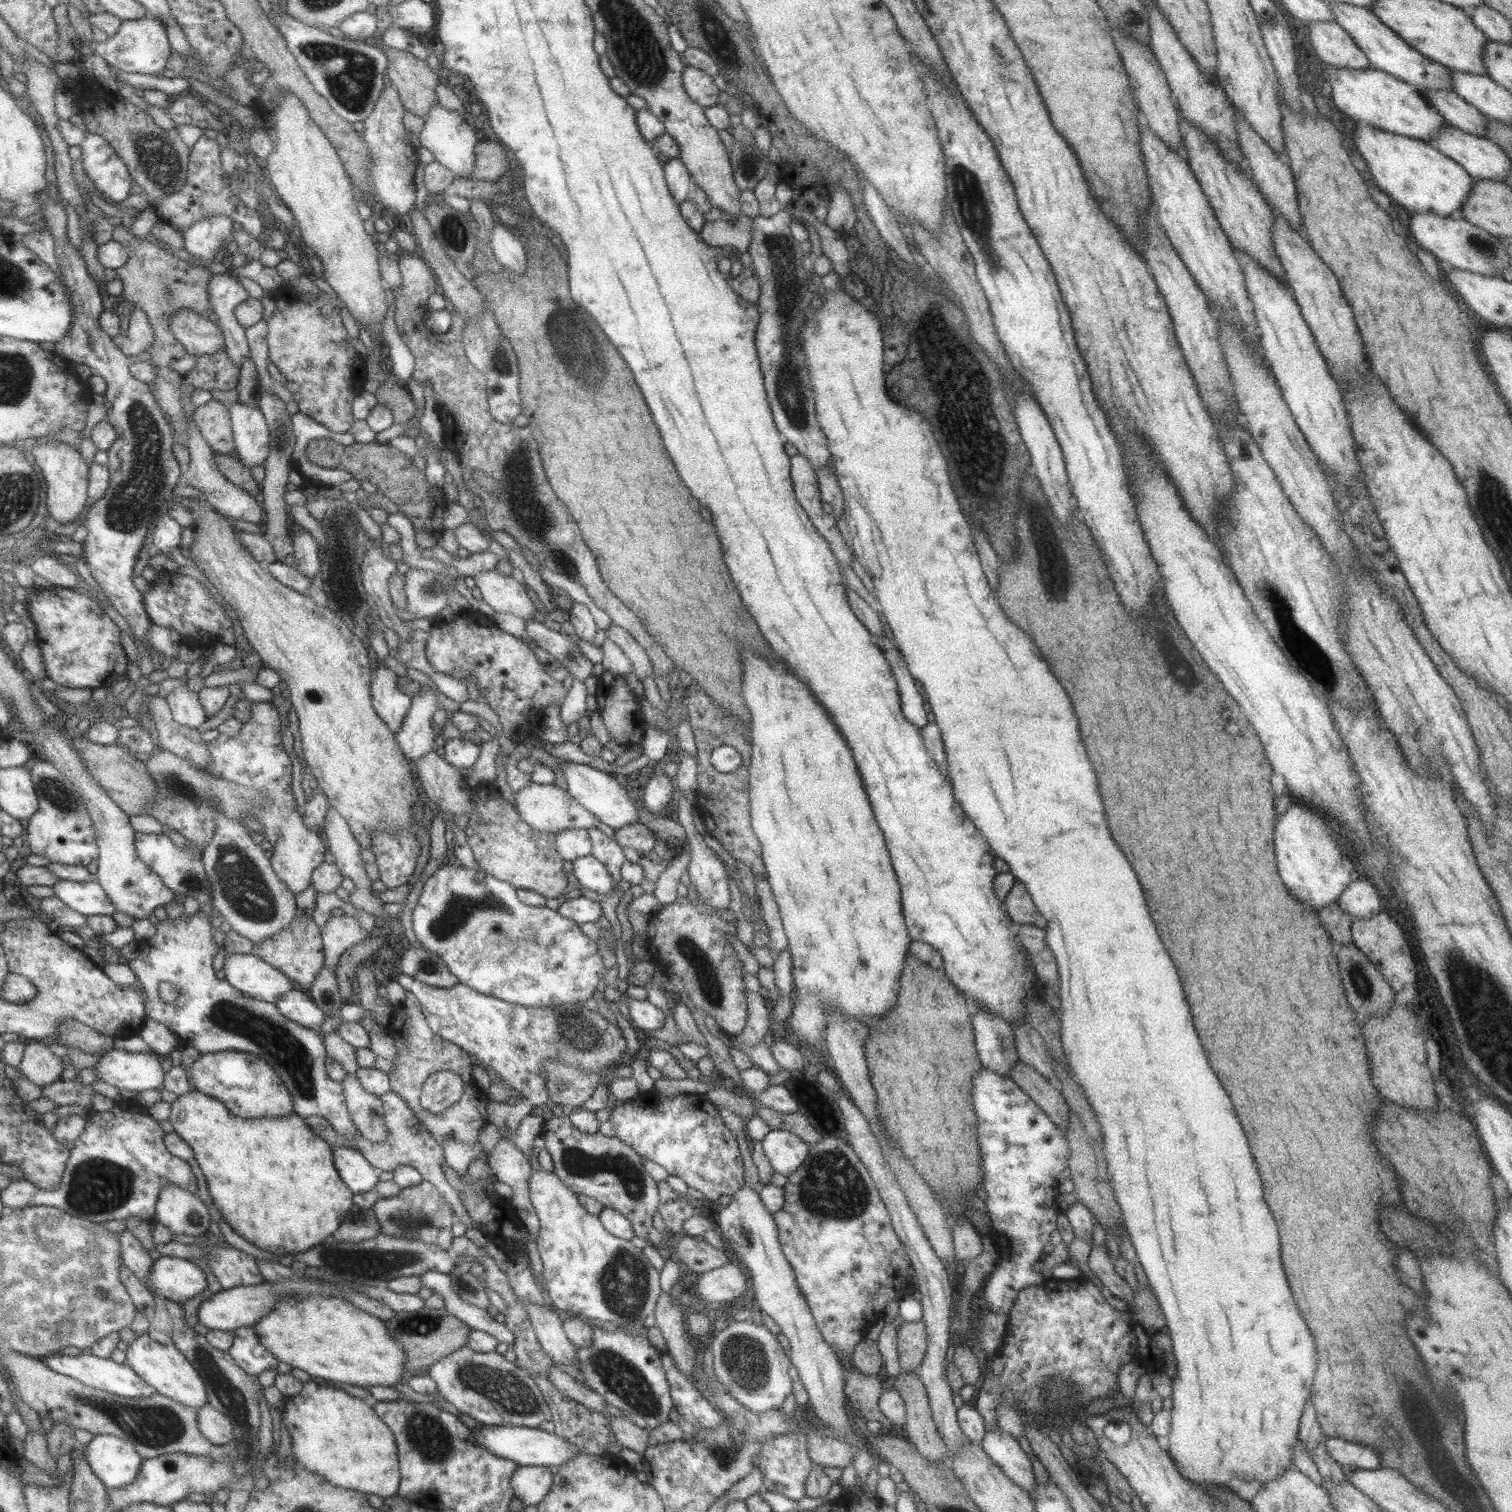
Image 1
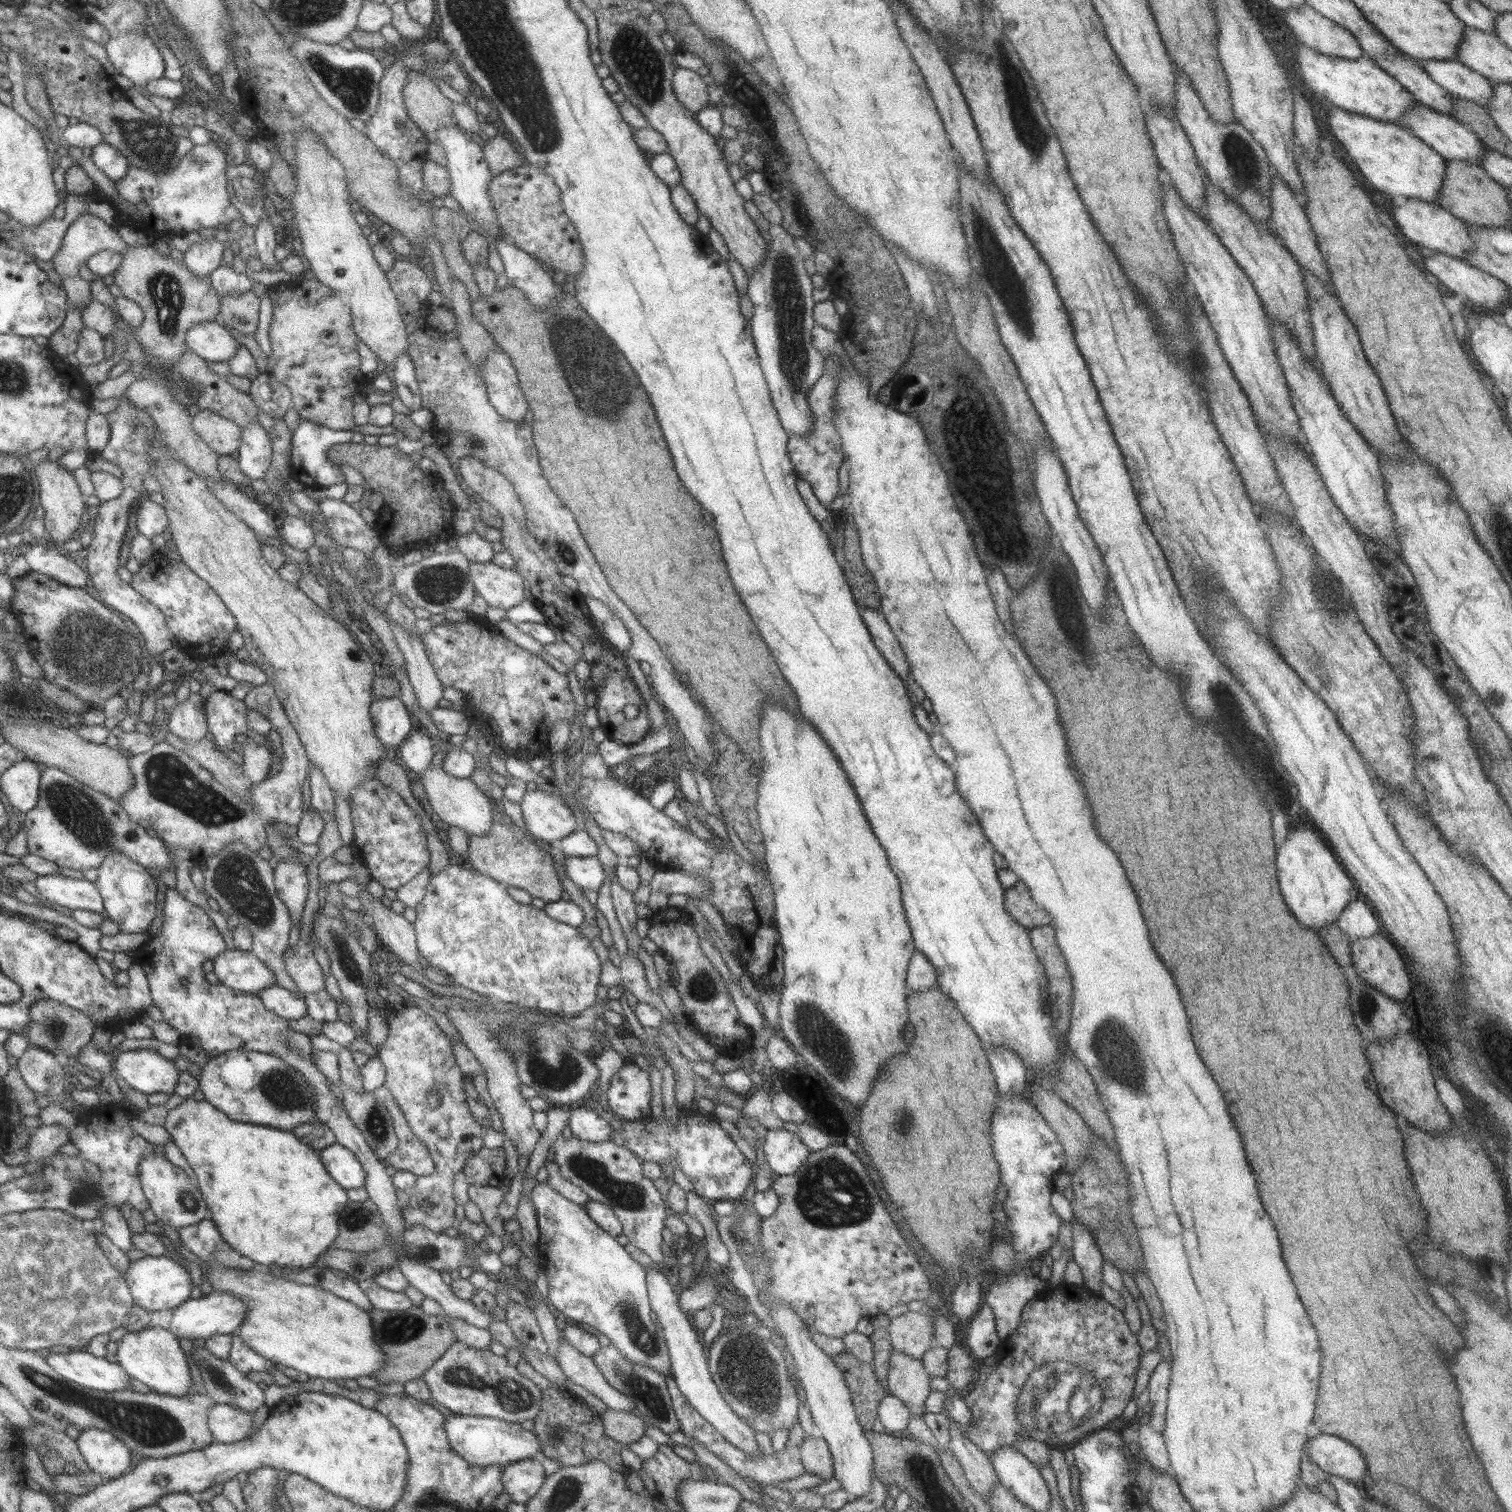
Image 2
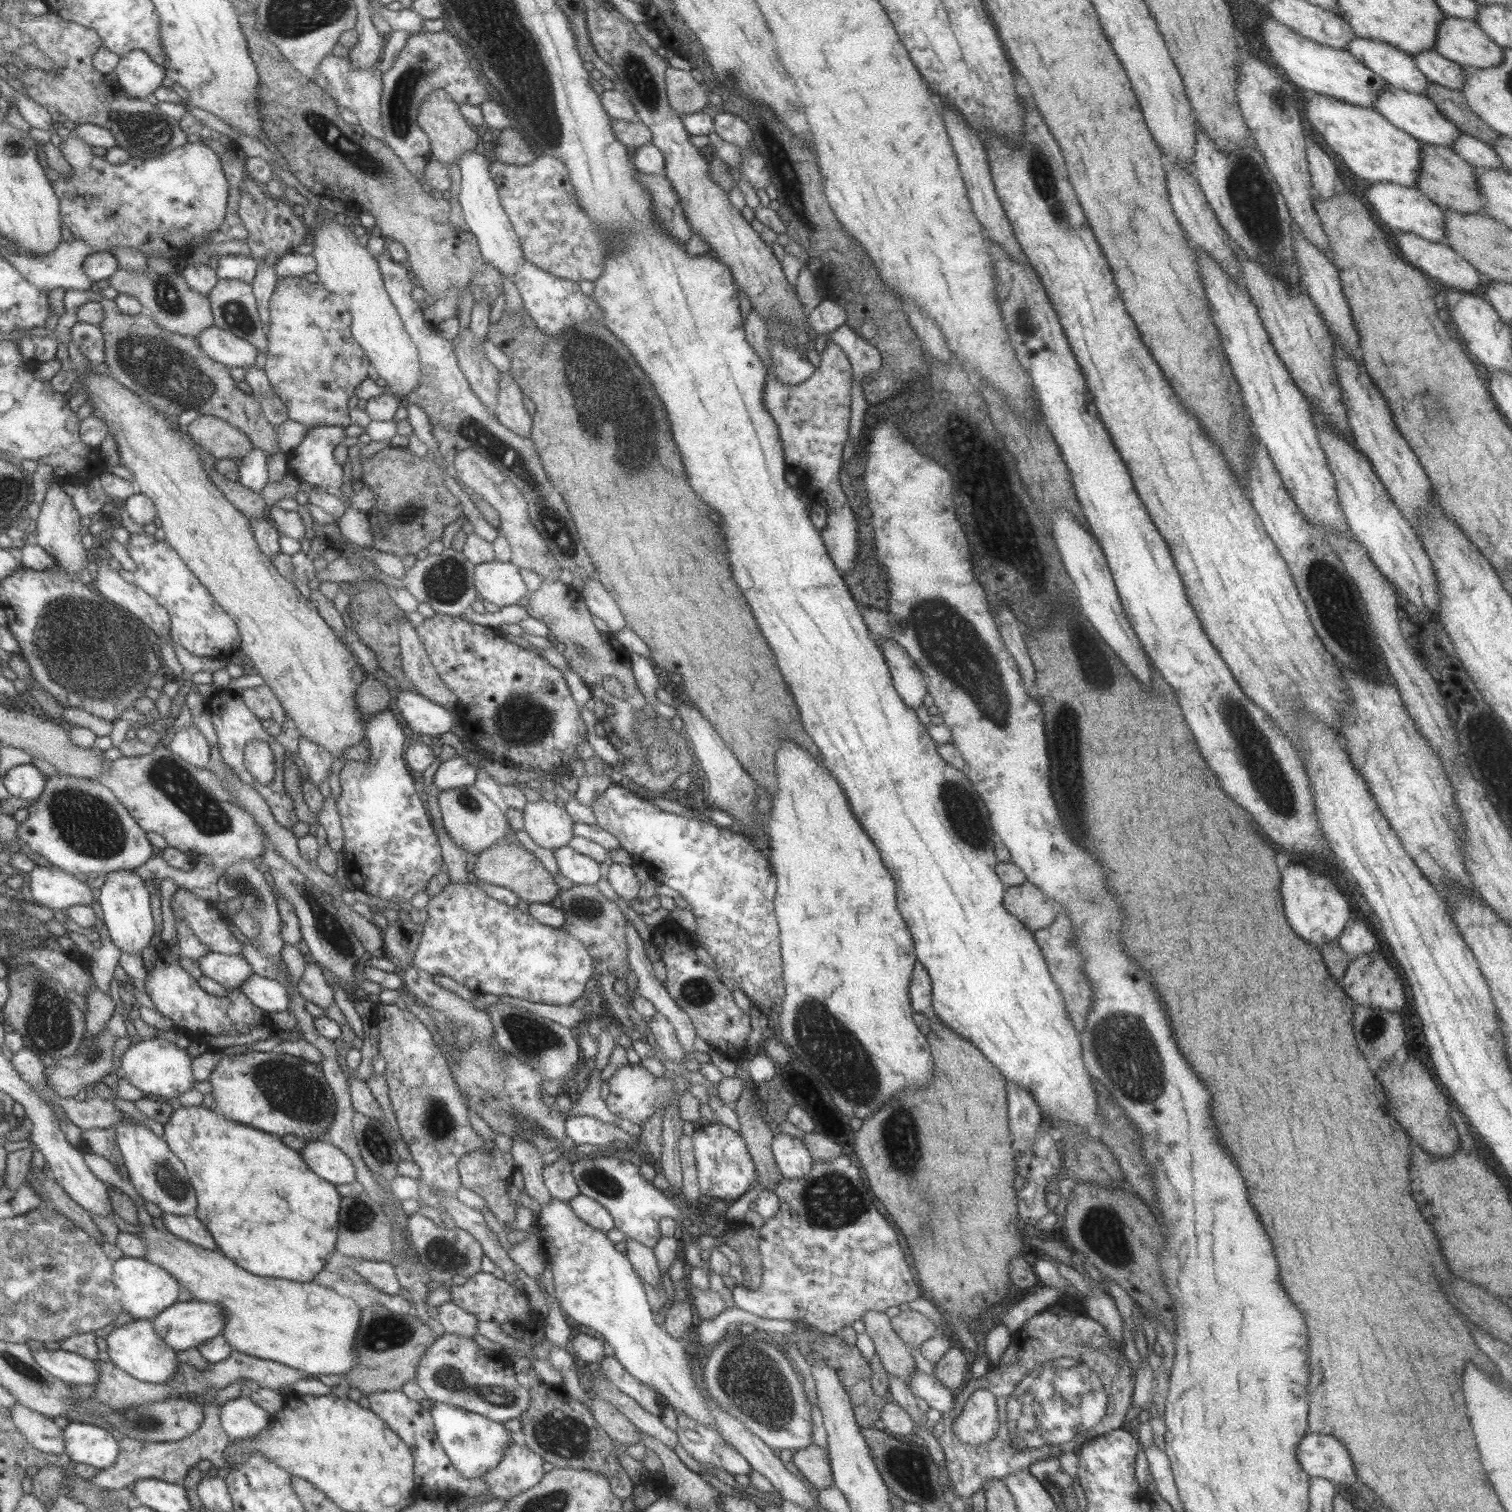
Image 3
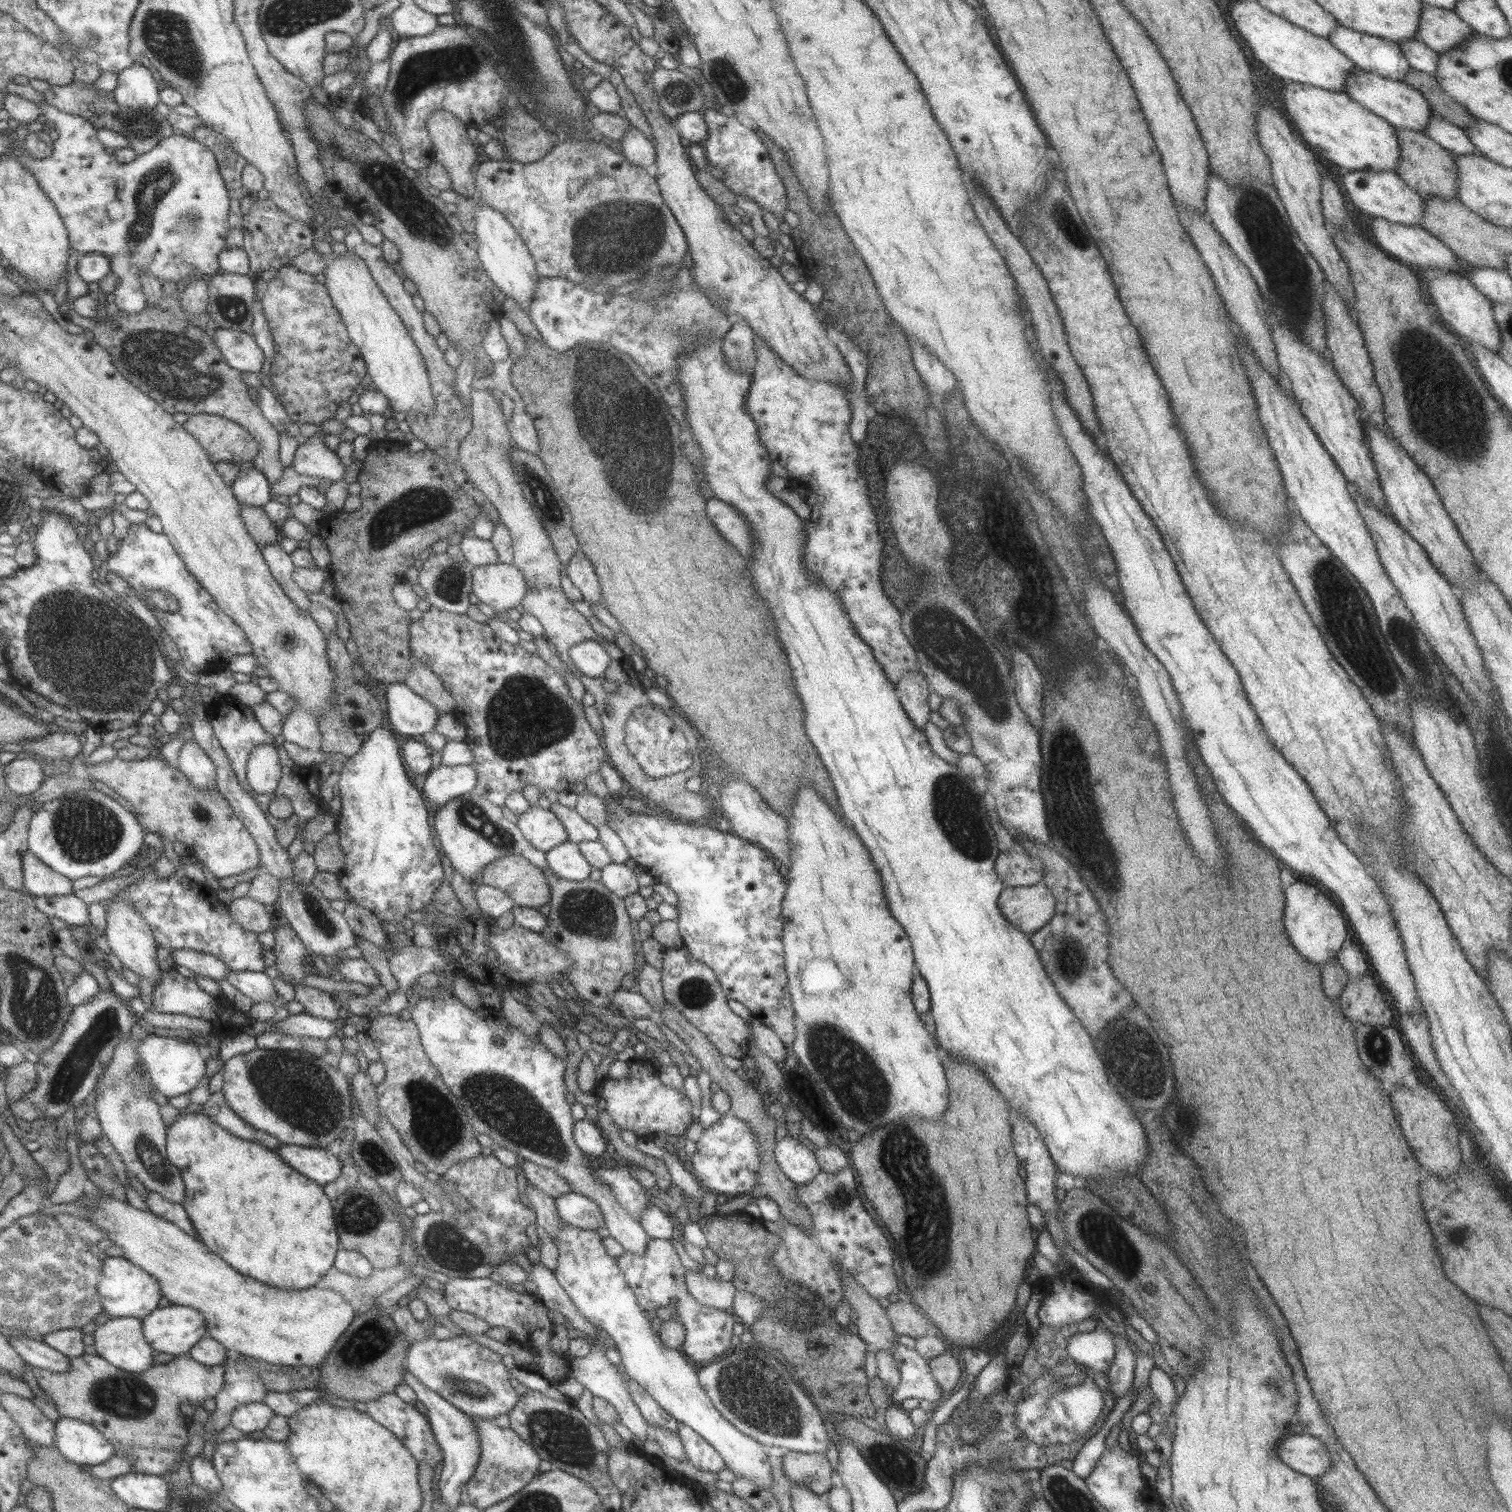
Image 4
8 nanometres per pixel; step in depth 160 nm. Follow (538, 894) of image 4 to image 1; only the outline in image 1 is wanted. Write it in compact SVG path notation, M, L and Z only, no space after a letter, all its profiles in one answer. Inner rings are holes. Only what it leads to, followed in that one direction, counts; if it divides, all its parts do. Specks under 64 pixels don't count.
M487 786L477 790L479 802L476 802L476 809L468 816L469 820L464 831L466 842L472 850L477 867L499 880L508 882L513 888L532 890L546 899L555 899L562 896L569 886L566 876L561 870L563 860L556 851L555 835L549 832L535 831L521 821L514 805L502 800L497 789L496 792L493 792L493 786L489 786L489 794L491 796L487 796Z

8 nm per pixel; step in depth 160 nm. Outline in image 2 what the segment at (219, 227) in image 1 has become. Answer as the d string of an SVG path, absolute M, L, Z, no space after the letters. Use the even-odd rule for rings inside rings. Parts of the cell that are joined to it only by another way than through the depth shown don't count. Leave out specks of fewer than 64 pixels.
M207 239L203 243L193 245L185 252L182 262L195 277L203 279L222 264L222 252L225 244Z

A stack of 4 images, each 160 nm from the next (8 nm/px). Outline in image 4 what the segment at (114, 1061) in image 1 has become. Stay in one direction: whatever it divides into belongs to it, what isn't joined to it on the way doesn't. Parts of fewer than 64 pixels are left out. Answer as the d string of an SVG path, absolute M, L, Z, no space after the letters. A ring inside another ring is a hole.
M148 1035L136 1048L140 1059L146 1066L152 1087L167 1098L189 1092L201 1080L205 1072L206 1053L199 1051L193 1041L181 1037Z

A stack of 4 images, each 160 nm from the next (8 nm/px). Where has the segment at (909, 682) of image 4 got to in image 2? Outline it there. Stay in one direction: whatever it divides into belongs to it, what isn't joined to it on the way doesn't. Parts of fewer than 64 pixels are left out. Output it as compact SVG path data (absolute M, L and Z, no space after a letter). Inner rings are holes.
M860 608L860 615L871 635L875 648L893 669L895 675L903 681L907 681L908 664L905 653L897 642L890 626L879 617L877 610L873 608Z

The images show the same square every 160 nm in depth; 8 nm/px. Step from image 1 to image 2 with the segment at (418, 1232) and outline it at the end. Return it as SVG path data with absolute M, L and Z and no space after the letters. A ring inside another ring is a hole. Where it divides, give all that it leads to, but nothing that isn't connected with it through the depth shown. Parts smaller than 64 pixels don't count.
M406 1003L402 1010L384 1010L388 1026L387 1038L376 1050L376 1056L384 1064L384 1085L393 1100L404 1114L412 1134L427 1149L427 1155L433 1161L433 1174L419 1176L409 1190L407 1206L400 1206L403 1228L421 1226L425 1230L443 1234L458 1221L459 1209L453 1200L453 1177L465 1166L465 1160L473 1156L483 1143L481 1127L469 1113L464 1100L462 1074L451 1053L449 1037L427 1015L412 1003ZM436 1090L438 1103L431 1108L428 1094Z

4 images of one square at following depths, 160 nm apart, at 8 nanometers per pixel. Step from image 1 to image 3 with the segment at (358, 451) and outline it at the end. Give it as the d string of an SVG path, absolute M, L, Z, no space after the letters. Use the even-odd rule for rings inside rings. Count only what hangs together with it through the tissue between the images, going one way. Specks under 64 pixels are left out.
M387 446L361 460L363 487L371 489L374 503L366 512L370 529L370 548L388 552L402 559L417 554L433 540L440 540L443 528L455 522L461 505L445 486L439 459L413 455L403 447Z

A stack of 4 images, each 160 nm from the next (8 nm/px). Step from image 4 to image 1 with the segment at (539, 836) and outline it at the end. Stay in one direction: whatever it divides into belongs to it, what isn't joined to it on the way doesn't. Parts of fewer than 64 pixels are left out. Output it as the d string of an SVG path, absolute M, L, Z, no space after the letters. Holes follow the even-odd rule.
M529 781L517 792L515 792L514 807L519 815L519 819L525 822L535 831L549 832L553 835L570 829L585 829L596 828L599 821L591 812L587 812L576 800L573 800L569 793L557 786L548 784L539 784Z

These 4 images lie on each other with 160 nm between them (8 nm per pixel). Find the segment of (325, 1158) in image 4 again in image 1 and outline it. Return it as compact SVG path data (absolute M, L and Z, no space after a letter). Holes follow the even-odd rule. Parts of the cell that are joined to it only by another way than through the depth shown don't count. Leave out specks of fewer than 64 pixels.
M349 1146L332 1147L333 1167L352 1194L375 1188L380 1171L371 1167L361 1153Z

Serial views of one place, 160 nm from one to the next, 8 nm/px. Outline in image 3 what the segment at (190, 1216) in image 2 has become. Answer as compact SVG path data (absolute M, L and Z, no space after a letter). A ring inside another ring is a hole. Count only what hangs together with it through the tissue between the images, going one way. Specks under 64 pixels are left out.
M123 1113L122 1119L113 1126L115 1133L115 1140L118 1143L118 1149L121 1154L121 1159L125 1163L127 1169L128 1180L131 1182L137 1194L140 1195L144 1201L154 1204L161 1210L161 1212L176 1214L176 1215L191 1215L197 1206L197 1199L195 1199L195 1190L189 1183L189 1177L185 1171L184 1165L173 1155L163 1137L157 1137L153 1132L143 1123L133 1119L129 1114Z

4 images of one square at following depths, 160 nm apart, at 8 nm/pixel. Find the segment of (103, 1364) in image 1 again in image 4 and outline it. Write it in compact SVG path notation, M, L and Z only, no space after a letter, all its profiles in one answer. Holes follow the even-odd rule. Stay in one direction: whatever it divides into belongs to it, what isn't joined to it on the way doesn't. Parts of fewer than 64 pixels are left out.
M12 1334L11 1344L17 1352L35 1369L51 1369L53 1372L66 1372L71 1366L71 1359L66 1354L55 1350L45 1341L38 1342L26 1335Z

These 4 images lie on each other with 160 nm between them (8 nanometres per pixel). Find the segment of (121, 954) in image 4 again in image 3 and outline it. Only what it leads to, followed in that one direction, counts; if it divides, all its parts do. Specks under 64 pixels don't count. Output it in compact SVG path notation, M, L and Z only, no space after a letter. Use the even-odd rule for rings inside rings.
M132 869L115 870L107 873L107 877L99 888L98 903L103 915L110 941L125 954L140 954L149 944L153 936L153 920L149 912L149 892L145 890L145 882L137 878Z

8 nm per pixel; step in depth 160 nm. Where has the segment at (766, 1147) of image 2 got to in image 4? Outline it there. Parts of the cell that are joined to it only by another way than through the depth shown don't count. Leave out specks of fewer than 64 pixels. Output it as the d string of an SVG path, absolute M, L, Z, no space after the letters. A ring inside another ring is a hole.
M786 1135L783 1139L776 1141L773 1161L795 1186L806 1184L820 1172L815 1153L799 1143L795 1136Z

